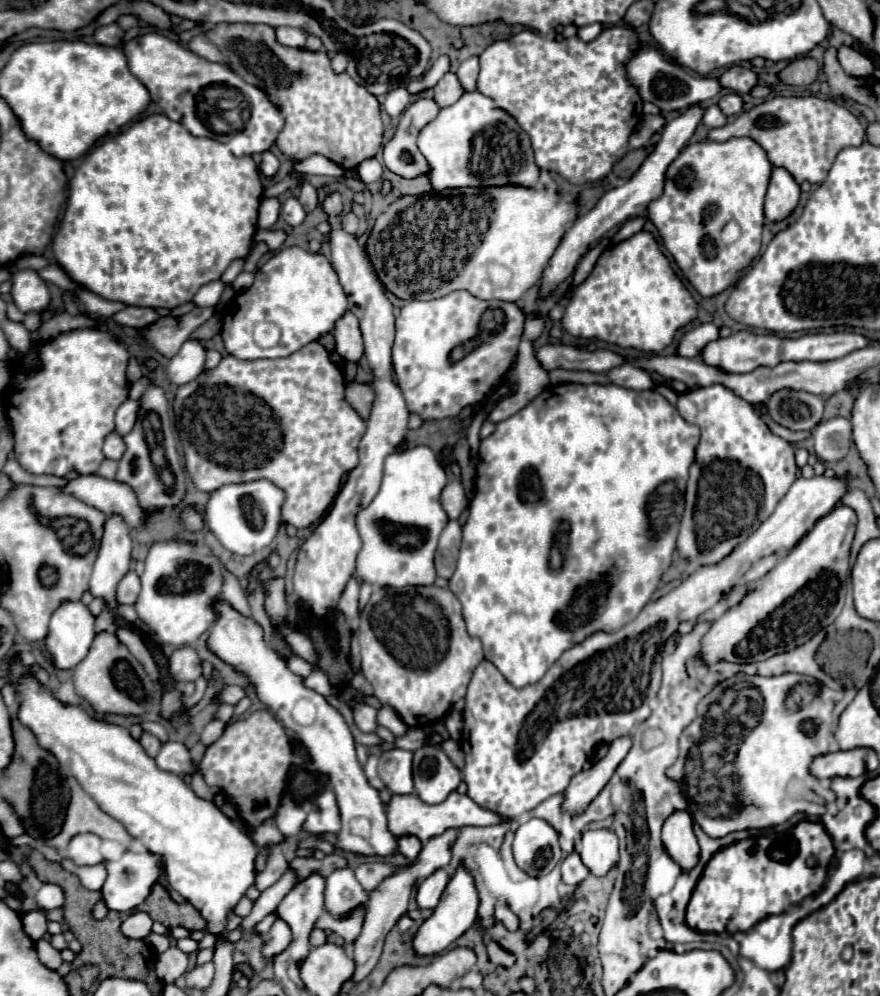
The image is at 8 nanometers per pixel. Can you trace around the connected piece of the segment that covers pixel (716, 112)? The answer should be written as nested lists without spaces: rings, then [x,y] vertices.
[[[711,105],[711,107],[705,111],[705,115],[703,115],[701,121],[703,121],[705,127],[713,129],[713,127],[723,127],[723,125],[727,123],[727,117],[721,113],[721,109],[719,109],[717,105]]]

